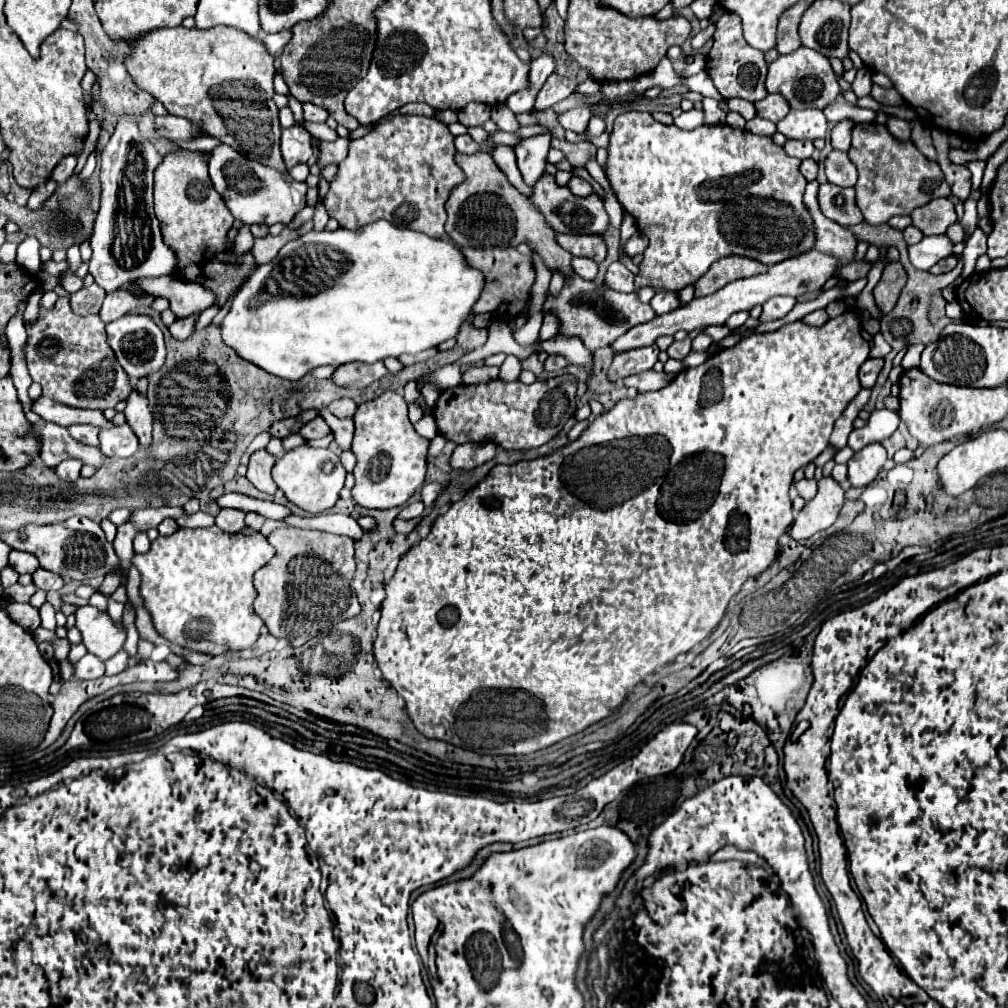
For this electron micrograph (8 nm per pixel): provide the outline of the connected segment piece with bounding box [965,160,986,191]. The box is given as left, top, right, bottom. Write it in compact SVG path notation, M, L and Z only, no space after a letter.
M975 160L972 162L968 162L965 164L965 166L970 169L970 172L972 174L972 188L971 190L976 190L980 187L980 184L982 182L983 173L986 167L985 161Z

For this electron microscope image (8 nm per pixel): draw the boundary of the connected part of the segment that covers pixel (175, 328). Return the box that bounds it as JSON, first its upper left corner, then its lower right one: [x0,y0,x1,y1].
[168,314,196,340]

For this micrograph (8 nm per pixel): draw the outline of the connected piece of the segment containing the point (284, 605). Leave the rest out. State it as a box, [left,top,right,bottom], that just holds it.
[254,526,360,648]

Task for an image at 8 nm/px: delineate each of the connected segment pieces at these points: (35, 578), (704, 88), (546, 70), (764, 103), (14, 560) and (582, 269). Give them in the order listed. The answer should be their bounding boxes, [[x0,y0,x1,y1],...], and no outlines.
[[32,568,64,590],[682,70,720,100],[530,54,556,92],[754,94,790,122],[8,550,38,574],[572,258,598,280]]

